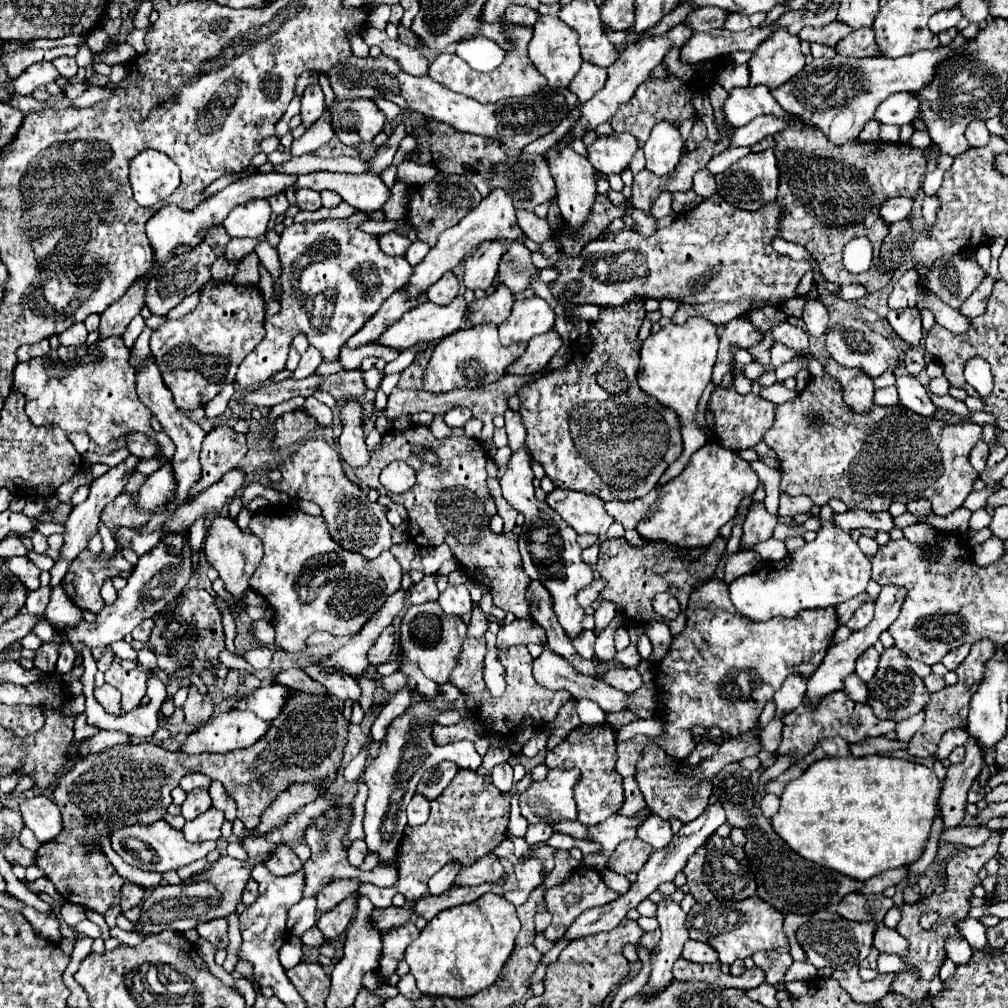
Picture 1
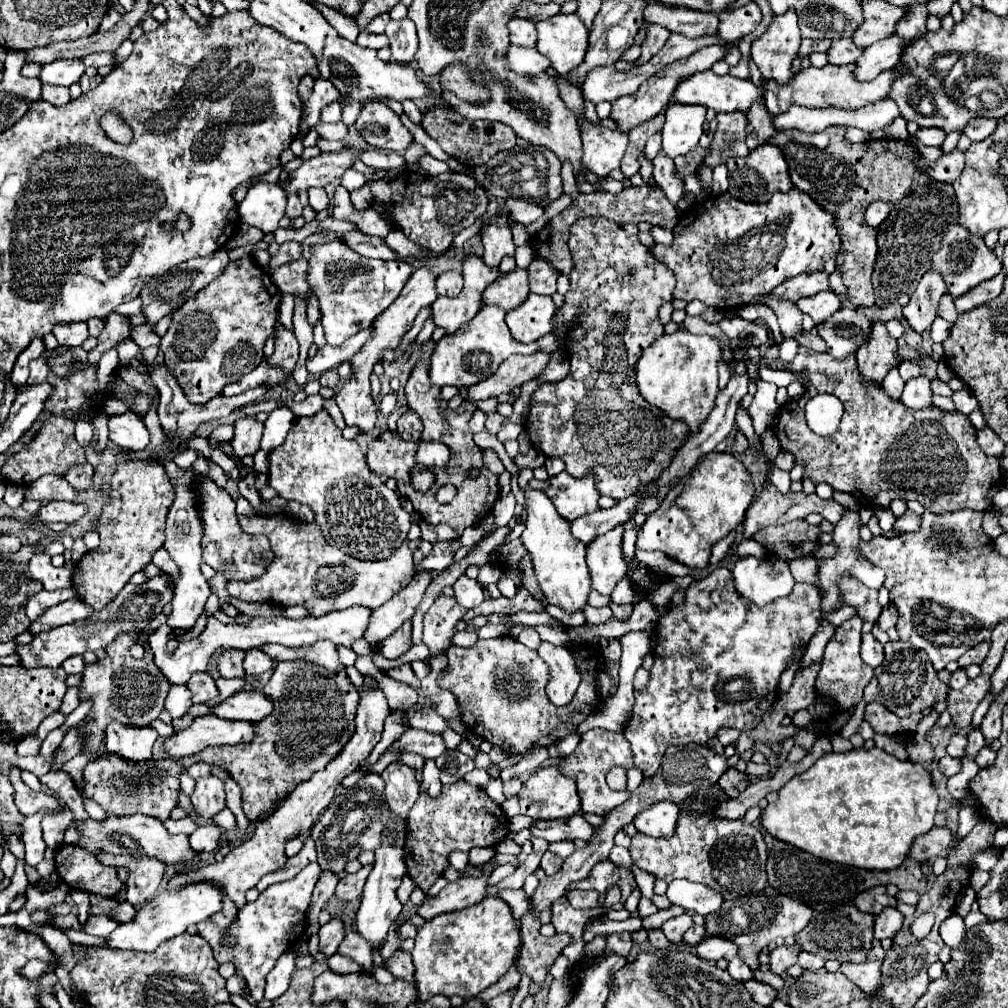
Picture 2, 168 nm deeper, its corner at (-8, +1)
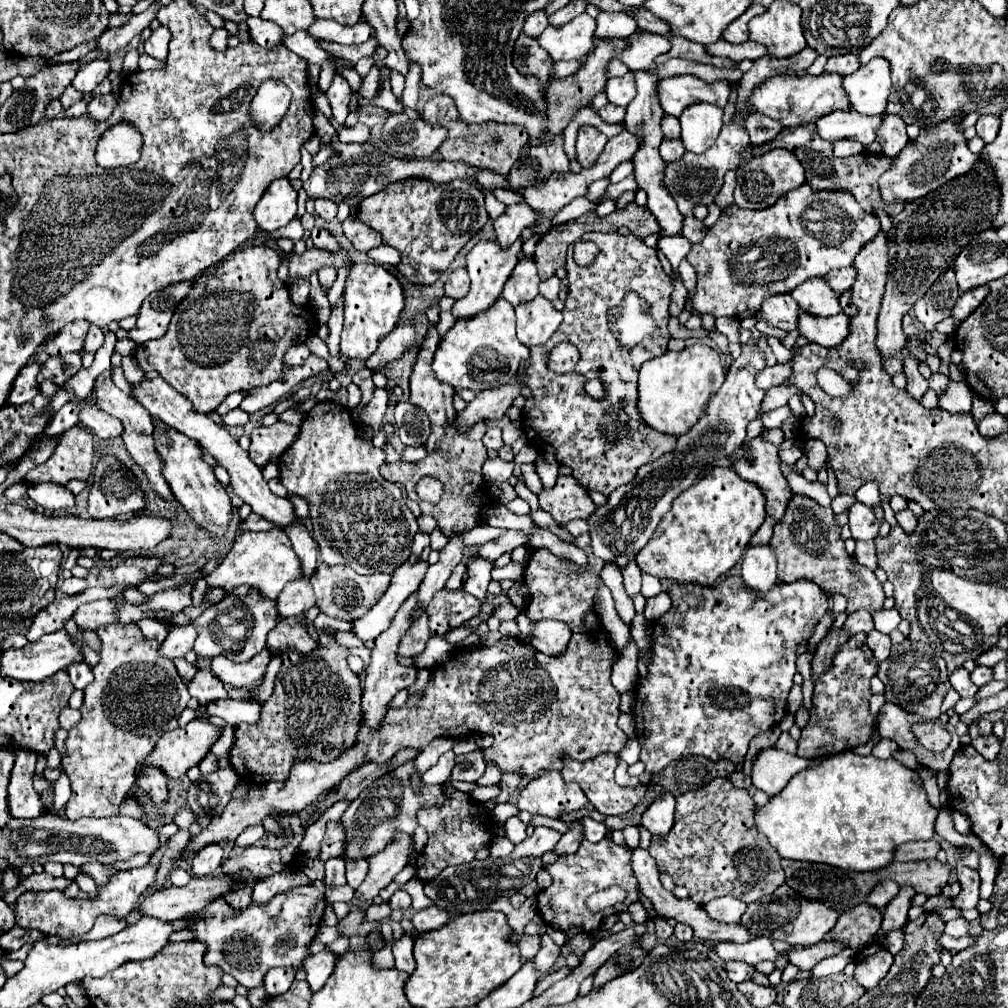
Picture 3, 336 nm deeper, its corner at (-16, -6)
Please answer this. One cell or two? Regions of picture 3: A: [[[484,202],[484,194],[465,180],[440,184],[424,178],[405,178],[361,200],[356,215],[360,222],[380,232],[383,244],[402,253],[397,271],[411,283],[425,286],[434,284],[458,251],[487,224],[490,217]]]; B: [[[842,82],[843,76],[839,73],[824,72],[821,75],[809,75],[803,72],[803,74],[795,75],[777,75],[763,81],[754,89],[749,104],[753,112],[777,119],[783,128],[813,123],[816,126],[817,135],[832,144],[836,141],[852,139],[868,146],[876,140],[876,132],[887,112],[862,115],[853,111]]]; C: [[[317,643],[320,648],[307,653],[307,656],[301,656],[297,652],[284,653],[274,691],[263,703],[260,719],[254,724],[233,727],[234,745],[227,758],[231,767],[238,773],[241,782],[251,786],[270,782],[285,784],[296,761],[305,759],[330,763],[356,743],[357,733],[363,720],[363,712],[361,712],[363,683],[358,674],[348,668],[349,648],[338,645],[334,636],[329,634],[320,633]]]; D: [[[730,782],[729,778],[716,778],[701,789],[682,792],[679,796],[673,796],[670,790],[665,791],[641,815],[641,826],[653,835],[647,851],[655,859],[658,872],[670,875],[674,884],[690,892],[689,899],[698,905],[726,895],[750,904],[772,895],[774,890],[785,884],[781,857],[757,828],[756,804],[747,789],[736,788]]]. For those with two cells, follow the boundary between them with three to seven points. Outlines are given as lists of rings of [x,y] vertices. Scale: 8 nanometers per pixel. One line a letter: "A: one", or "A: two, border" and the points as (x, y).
A: one
B: two, border (851, 110), (833, 110), (820, 115), (815, 120), (815, 123)
C: one
D: two, border (675, 796), (675, 813), (671, 828), (666, 834), (653, 836)

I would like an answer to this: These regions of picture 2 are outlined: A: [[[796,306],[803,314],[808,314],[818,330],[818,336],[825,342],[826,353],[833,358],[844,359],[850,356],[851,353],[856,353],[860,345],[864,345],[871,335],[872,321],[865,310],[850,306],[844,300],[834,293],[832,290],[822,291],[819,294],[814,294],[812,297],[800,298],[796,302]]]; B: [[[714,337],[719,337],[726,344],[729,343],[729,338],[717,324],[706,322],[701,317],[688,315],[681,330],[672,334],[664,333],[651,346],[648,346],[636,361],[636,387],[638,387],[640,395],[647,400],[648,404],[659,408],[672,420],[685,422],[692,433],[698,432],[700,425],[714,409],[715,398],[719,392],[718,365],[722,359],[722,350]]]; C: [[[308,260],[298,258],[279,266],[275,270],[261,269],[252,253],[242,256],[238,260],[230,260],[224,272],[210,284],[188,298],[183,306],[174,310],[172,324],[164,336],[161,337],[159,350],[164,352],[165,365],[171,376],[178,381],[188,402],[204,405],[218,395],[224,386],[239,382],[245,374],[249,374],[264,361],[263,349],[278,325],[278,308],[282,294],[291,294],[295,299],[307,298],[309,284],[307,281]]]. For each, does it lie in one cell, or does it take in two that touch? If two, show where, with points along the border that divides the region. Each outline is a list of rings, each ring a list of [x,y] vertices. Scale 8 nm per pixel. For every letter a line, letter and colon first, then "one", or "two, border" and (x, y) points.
A: two, border (844, 302), (825, 320), (816, 324)
B: two, border (682, 328), (697, 334), (708, 333), (713, 337)
C: two, border (269, 271), (271, 279), (281, 294)

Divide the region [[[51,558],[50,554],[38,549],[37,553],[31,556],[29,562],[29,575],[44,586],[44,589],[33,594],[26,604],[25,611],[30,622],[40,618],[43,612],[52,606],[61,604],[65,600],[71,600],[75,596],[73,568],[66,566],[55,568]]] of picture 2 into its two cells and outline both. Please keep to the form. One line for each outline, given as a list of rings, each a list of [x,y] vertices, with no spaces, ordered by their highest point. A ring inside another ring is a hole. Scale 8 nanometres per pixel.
[[[38,549],[37,553],[31,556],[29,562],[31,578],[40,581],[44,589],[49,591],[73,587],[73,568],[66,566],[55,568],[52,565],[51,558],[50,554]]]
[[[73,587],[53,591],[42,589],[33,594],[26,604],[25,611],[28,619],[30,622],[34,622],[37,618],[40,618],[44,611],[65,602],[65,600],[71,600],[73,596],[75,596]]]

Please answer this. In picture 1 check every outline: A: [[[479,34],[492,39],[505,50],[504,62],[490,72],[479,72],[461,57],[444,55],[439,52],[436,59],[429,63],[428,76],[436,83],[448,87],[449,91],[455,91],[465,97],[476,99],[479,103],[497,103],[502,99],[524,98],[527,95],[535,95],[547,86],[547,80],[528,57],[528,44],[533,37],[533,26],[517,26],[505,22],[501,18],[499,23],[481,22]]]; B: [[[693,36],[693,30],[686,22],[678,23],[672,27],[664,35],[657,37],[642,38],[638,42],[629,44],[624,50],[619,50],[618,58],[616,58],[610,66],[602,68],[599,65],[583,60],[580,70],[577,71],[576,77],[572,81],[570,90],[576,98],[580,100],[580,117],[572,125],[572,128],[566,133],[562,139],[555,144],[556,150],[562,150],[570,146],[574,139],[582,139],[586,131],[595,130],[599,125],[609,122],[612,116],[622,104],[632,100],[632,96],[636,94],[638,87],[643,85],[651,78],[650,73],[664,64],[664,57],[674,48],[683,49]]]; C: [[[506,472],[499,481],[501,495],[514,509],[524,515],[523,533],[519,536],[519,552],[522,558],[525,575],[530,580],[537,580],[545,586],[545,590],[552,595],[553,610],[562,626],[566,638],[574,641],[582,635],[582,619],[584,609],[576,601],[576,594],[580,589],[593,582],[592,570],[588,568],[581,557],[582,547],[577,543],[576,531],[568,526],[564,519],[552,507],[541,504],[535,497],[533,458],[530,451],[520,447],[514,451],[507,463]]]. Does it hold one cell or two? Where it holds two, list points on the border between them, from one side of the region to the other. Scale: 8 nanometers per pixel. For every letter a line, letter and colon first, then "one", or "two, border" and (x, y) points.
A: two, border (499, 23), (503, 35), (512, 46), (510, 49), (505, 50)
B: two, border (607, 68), (605, 83), (589, 99), (581, 103)
C: one

